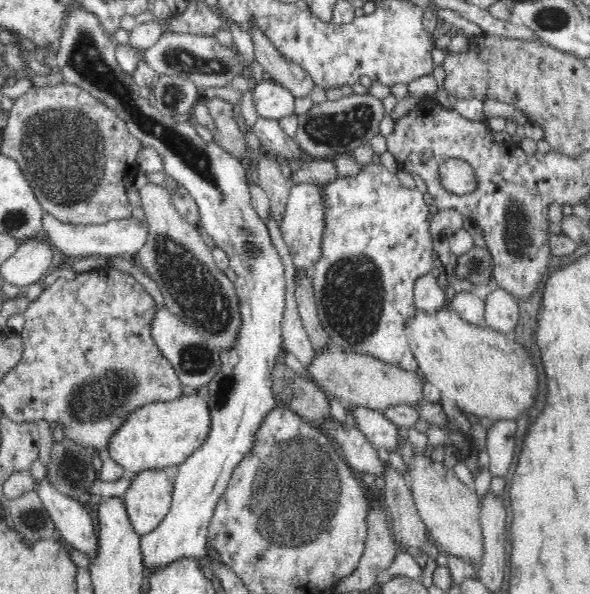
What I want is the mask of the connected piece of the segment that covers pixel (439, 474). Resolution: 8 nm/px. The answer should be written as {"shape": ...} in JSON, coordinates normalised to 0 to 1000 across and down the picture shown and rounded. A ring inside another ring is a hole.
{"shape":[[[698,764],[688,771],[688,781],[700,840],[731,909],[763,934],[797,941],[808,963],[819,931],[819,899],[812,877],[815,845],[803,823],[783,813],[766,790],[756,788],[749,778],[736,778],[729,768]]]}

